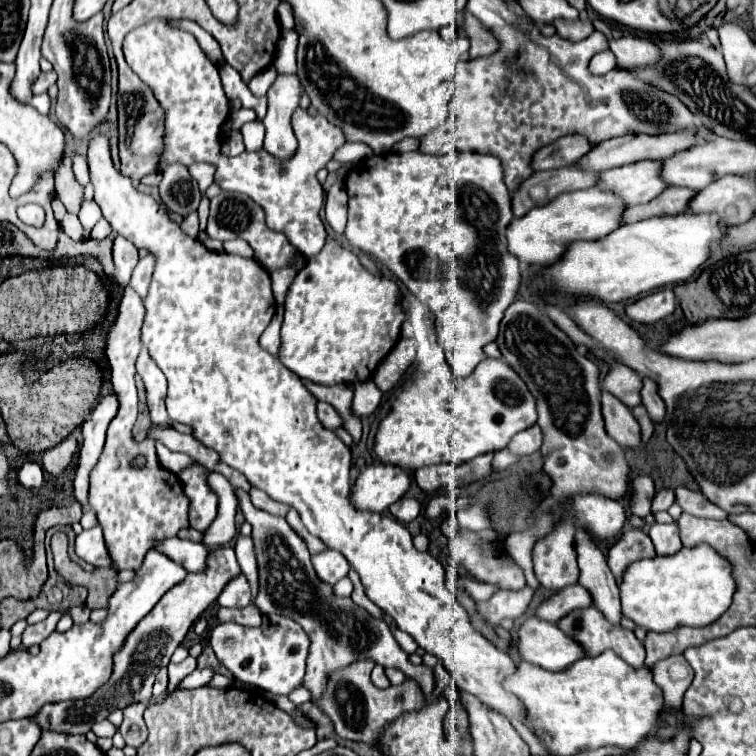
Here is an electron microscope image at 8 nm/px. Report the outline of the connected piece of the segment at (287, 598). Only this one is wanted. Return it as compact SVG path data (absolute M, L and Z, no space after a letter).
M236 490L236 494L246 522L252 524L252 538L258 556L260 592L256 598L256 606L264 614L282 614L298 622L310 638L304 686L312 692L312 702L322 700L330 674L334 670L350 666L354 660L374 660L374 664L380 664L384 668L394 666L402 670L408 678L416 680L422 686L424 696L432 700L436 688L434 670L424 664L414 666L410 662L410 656L394 640L384 620L370 616L362 606L356 606L350 598L334 596L332 586L318 580L310 564L310 552L306 548L306 542L288 526L284 518L254 508L248 492Z

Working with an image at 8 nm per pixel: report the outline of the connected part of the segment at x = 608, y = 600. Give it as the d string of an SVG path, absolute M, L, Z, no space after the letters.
M576 528L574 536L576 560L580 566L580 584L590 590L594 606L612 622L620 624L620 590L606 564L604 552L598 542L586 530Z

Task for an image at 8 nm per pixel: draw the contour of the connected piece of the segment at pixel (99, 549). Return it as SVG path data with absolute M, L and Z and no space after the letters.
M99 524L76 536L76 556L96 568L112 568L112 560L104 544L102 528Z

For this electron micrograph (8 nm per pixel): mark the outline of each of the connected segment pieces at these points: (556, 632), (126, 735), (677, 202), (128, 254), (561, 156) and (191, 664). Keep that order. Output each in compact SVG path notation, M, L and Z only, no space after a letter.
M528 618L518 628L516 646L526 662L538 664L550 672L566 670L586 656L580 644L572 636L566 636L558 624L538 618Z
M132 704L124 710L124 722L120 724L120 734L122 738L126 740L128 746L134 746L138 748L142 742L146 742L146 736L148 736L148 728L144 724L144 704Z
M670 186L668 190L664 190L652 202L642 204L642 206L626 208L624 220L626 222L638 222L638 220L646 220L646 218L652 218L652 216L682 214L696 194L698 194L698 190L692 190L692 188L682 188L682 186L674 188L674 186Z
M122 236L114 240L114 264L116 264L116 276L114 276L116 282L120 286L126 286L130 280L132 268L138 264L138 248Z
M580 134L562 136L560 140L540 148L534 154L532 168L538 172L538 170L554 170L554 168L572 166L578 162L578 158L584 156L584 152L590 152L592 148L594 144L586 140L586 136L580 136Z
M188 656L188 658L186 658L184 662L180 662L180 664L172 664L172 662L170 662L170 666L168 666L170 686L168 686L168 688L170 688L170 690L176 688L180 680L184 680L188 674L194 672L194 668L196 668L196 660L194 660L192 656Z

